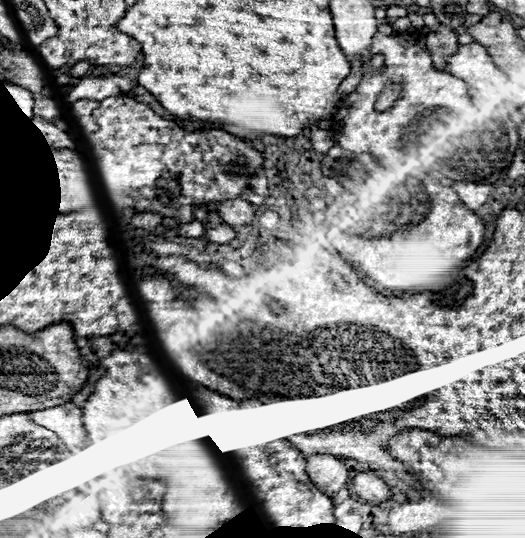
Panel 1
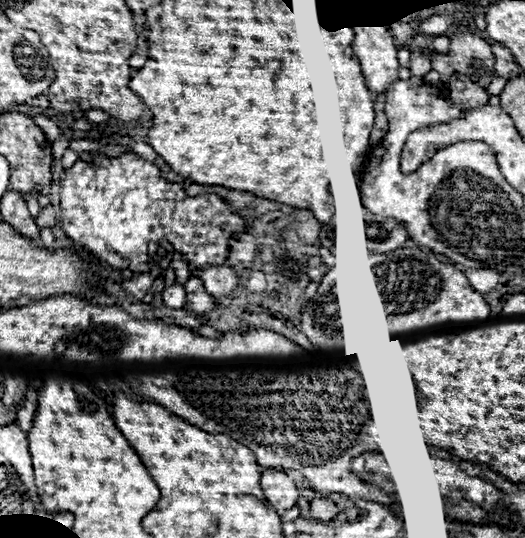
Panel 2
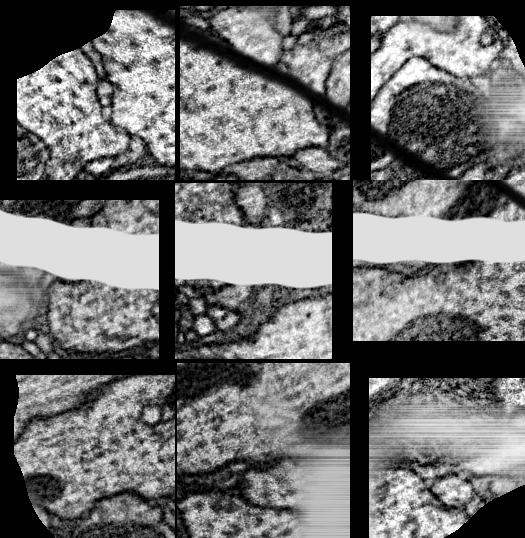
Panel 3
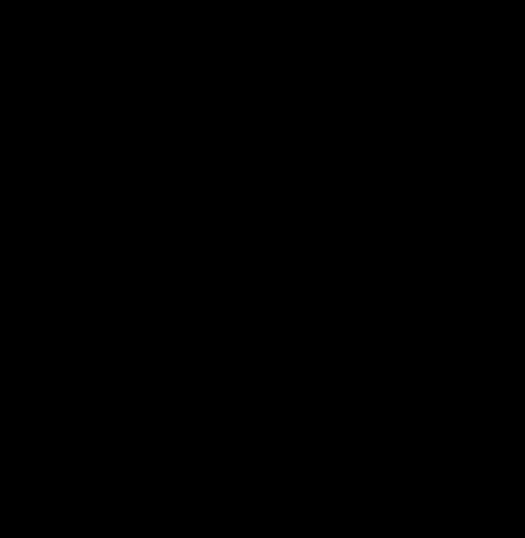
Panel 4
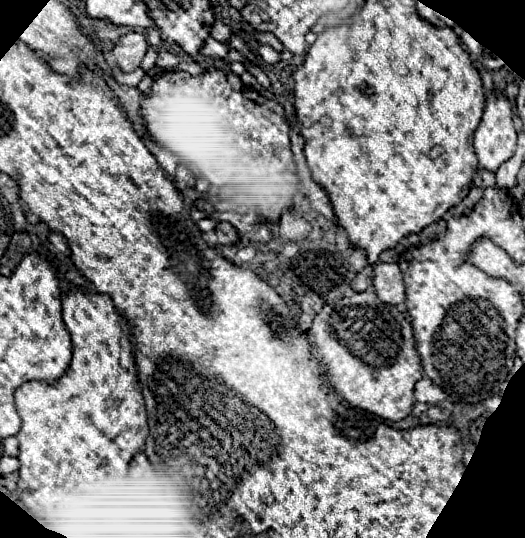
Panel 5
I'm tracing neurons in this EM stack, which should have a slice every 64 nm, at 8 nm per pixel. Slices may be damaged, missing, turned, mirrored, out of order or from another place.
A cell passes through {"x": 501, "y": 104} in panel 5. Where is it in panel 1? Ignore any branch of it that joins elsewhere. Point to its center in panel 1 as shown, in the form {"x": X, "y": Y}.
{"x": 354, "y": 16}

